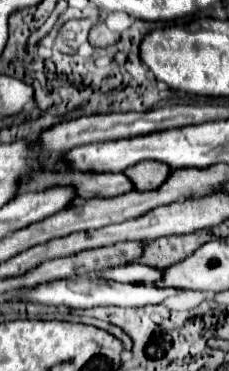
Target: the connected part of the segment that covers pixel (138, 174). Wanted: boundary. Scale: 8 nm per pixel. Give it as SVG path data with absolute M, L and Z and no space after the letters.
M141 160L127 168L125 174L135 182L135 190L155 190L171 176L171 166L157 160Z

